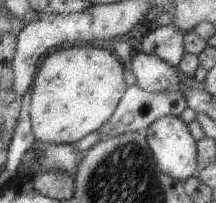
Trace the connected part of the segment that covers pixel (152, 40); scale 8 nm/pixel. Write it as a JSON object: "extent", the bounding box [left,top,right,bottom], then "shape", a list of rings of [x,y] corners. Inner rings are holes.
{"extent":[140,22,185,66],"shape":[[[172,22],[146,32],[140,49],[147,54],[155,55],[168,65],[175,66],[185,54],[182,48],[184,32]]]}

